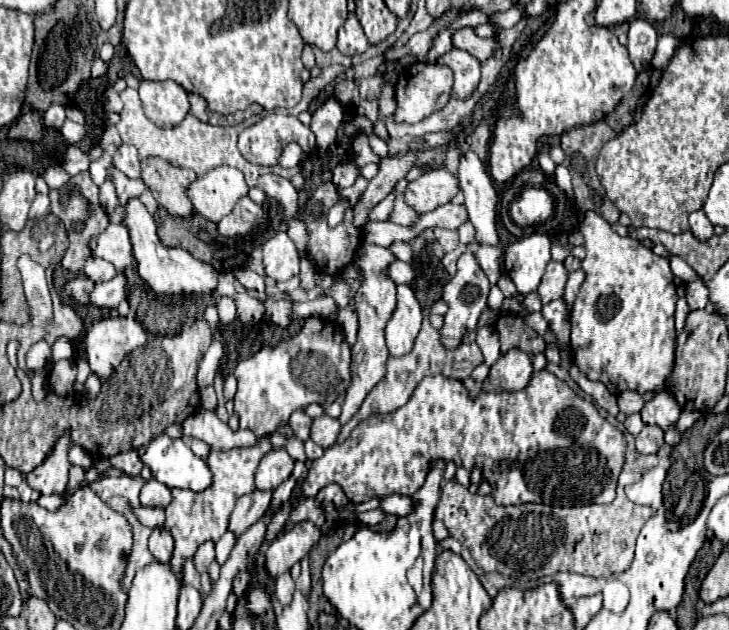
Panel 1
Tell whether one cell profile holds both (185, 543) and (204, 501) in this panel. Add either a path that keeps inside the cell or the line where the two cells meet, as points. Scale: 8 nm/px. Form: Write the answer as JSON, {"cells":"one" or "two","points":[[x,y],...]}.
{"cells":"one","points":[[193,535],[198,514]]}

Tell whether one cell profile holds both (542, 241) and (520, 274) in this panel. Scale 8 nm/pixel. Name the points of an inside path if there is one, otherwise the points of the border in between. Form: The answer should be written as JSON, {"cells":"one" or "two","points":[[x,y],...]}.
{"cells":"one","points":[[531,258]]}

